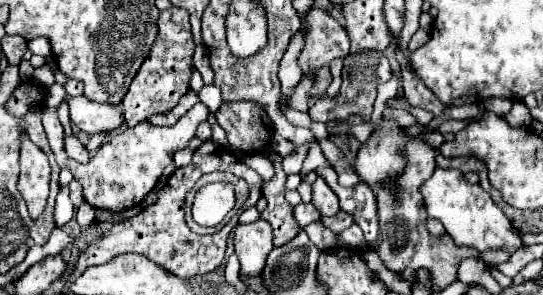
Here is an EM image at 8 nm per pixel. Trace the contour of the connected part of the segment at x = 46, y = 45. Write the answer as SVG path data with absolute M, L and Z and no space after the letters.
M39 37L34 41L30 41L28 47L33 55L40 55L45 58L53 56L50 43L45 37Z

